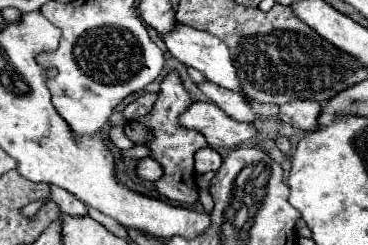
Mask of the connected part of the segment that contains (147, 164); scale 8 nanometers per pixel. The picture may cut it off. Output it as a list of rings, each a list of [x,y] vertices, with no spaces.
[[[146,157],[146,159],[140,159],[140,161],[138,161],[138,165],[136,165],[136,175],[138,175],[140,179],[156,181],[156,179],[162,177],[162,167],[160,167],[156,161],[152,161],[150,157]]]

